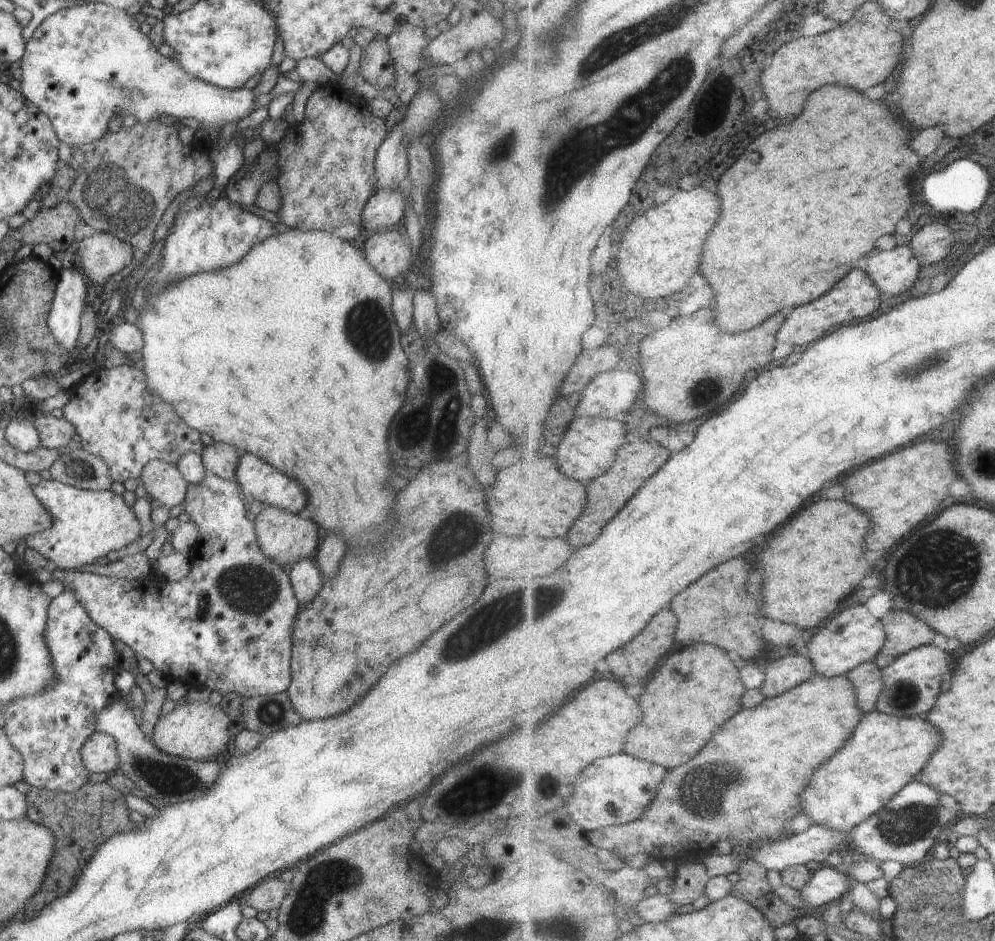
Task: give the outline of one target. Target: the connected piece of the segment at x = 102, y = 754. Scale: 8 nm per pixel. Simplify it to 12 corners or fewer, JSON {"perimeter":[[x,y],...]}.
{"perimeter":[[93,731],[80,748],[89,772],[118,768],[114,740]]}

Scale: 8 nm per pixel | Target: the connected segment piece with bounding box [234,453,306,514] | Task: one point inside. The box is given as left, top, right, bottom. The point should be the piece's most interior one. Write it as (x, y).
(254, 476)

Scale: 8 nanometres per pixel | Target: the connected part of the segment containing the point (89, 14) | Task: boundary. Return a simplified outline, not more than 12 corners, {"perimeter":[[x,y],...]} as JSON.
{"perimeter":[[126,9],[46,16],[20,93],[64,146],[116,114],[217,131],[251,90],[188,75]]}

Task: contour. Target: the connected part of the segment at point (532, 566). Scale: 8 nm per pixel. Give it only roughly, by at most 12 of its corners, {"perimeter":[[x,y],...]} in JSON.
{"perimeter":[[497,536],[491,578],[537,578],[575,554],[567,538]]}

